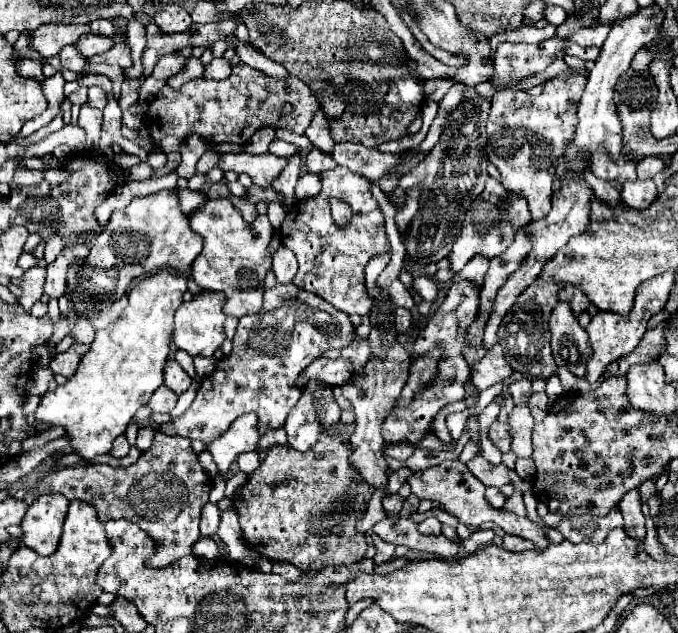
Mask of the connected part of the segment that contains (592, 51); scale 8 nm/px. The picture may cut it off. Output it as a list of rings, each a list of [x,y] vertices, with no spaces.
[[[551,38],[551,40],[536,44],[507,44],[507,42],[503,42],[497,48],[497,58],[495,58],[495,64],[493,64],[491,84],[495,86],[495,92],[515,88],[515,84],[519,84],[521,80],[525,80],[525,78],[529,78],[537,72],[543,72],[553,60],[567,55],[579,57],[584,61],[595,61],[599,57],[599,50],[595,47],[580,46],[571,42],[571,40],[559,40],[559,38]]]

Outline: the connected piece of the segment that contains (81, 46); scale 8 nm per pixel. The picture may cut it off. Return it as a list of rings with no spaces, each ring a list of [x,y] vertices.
[[[85,34],[81,36],[81,40],[77,40],[75,48],[79,50],[81,56],[91,58],[95,54],[103,54],[105,50],[109,50],[113,46],[113,38],[105,38],[105,36],[95,36],[95,34]]]

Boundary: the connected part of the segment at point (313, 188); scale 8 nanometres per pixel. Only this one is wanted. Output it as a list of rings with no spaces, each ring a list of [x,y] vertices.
[[[307,173],[300,177],[295,188],[299,200],[316,196],[321,188],[321,178],[318,174]]]

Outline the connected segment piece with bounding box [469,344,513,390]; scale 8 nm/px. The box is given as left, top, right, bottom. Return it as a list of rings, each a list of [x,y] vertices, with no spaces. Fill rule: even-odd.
[[[495,344],[493,350],[489,350],[485,354],[485,358],[481,362],[475,364],[475,374],[471,372],[471,382],[475,388],[485,390],[497,382],[503,382],[507,376],[511,376],[511,364],[505,360],[503,354],[503,346]]]

